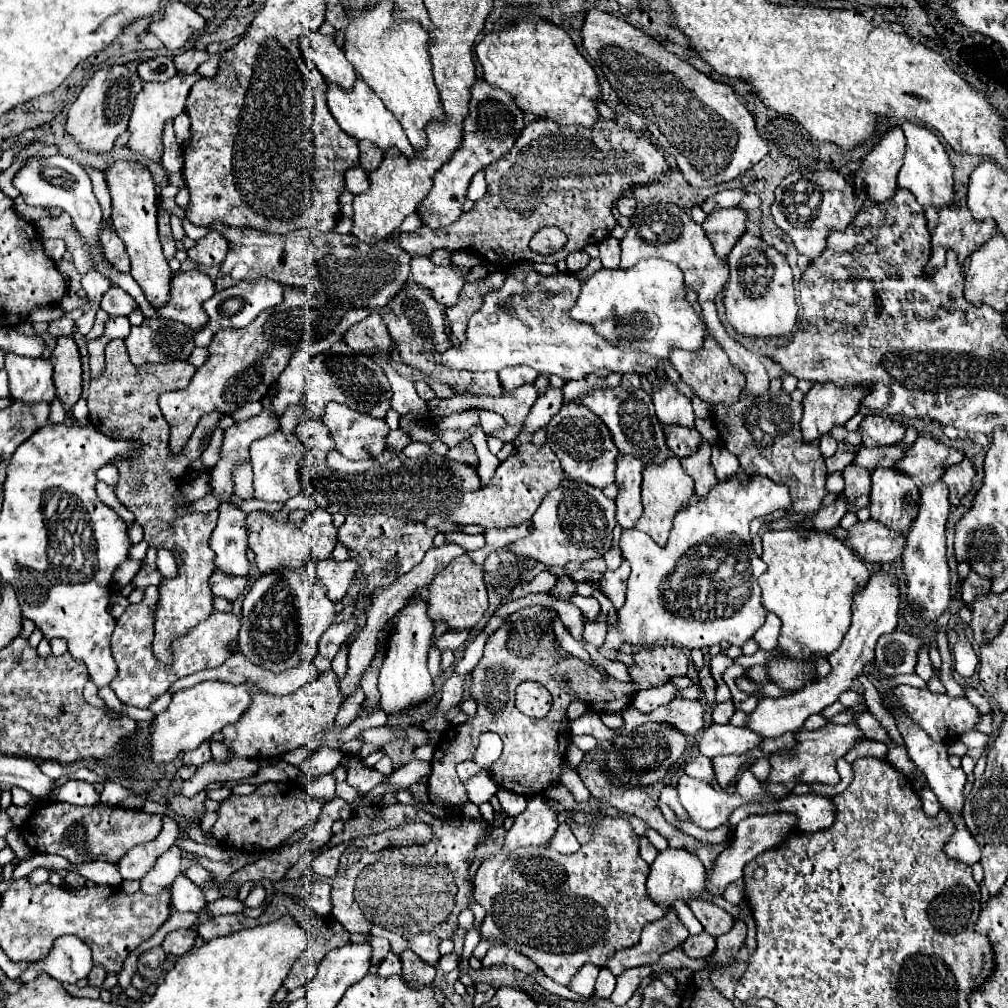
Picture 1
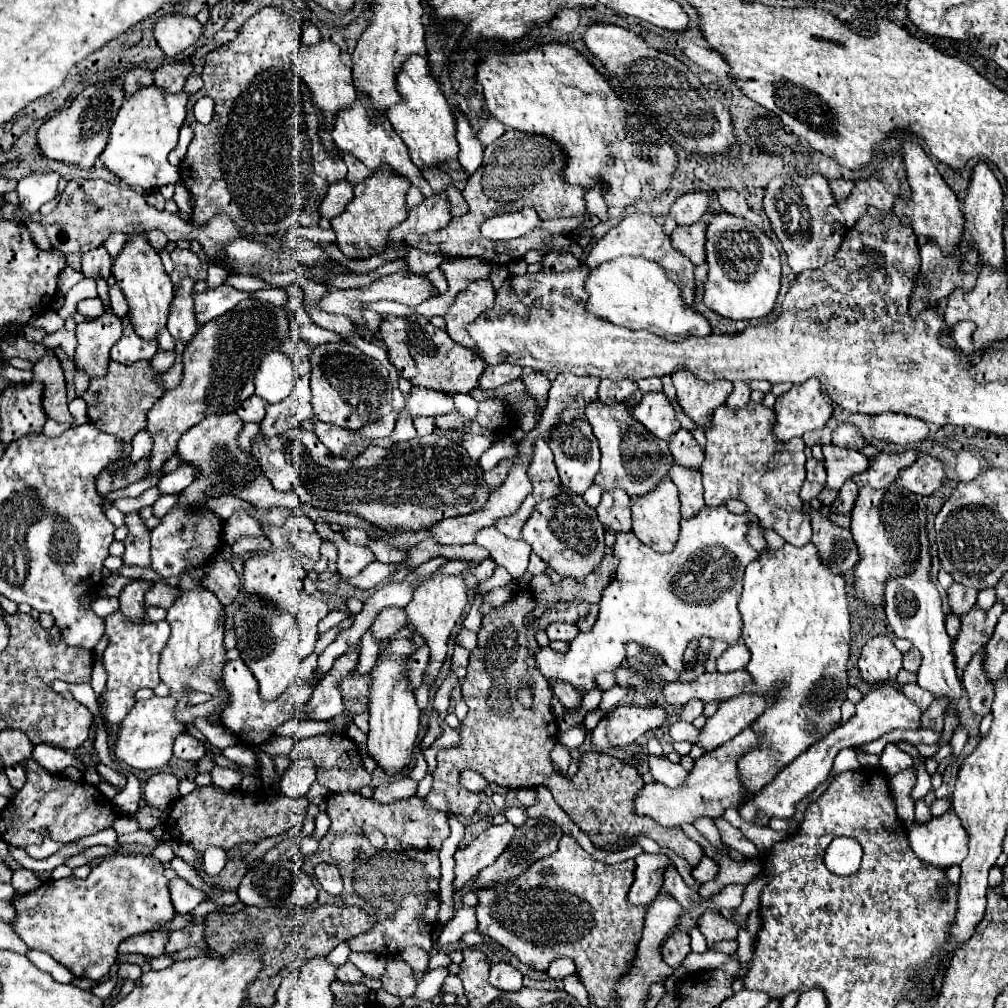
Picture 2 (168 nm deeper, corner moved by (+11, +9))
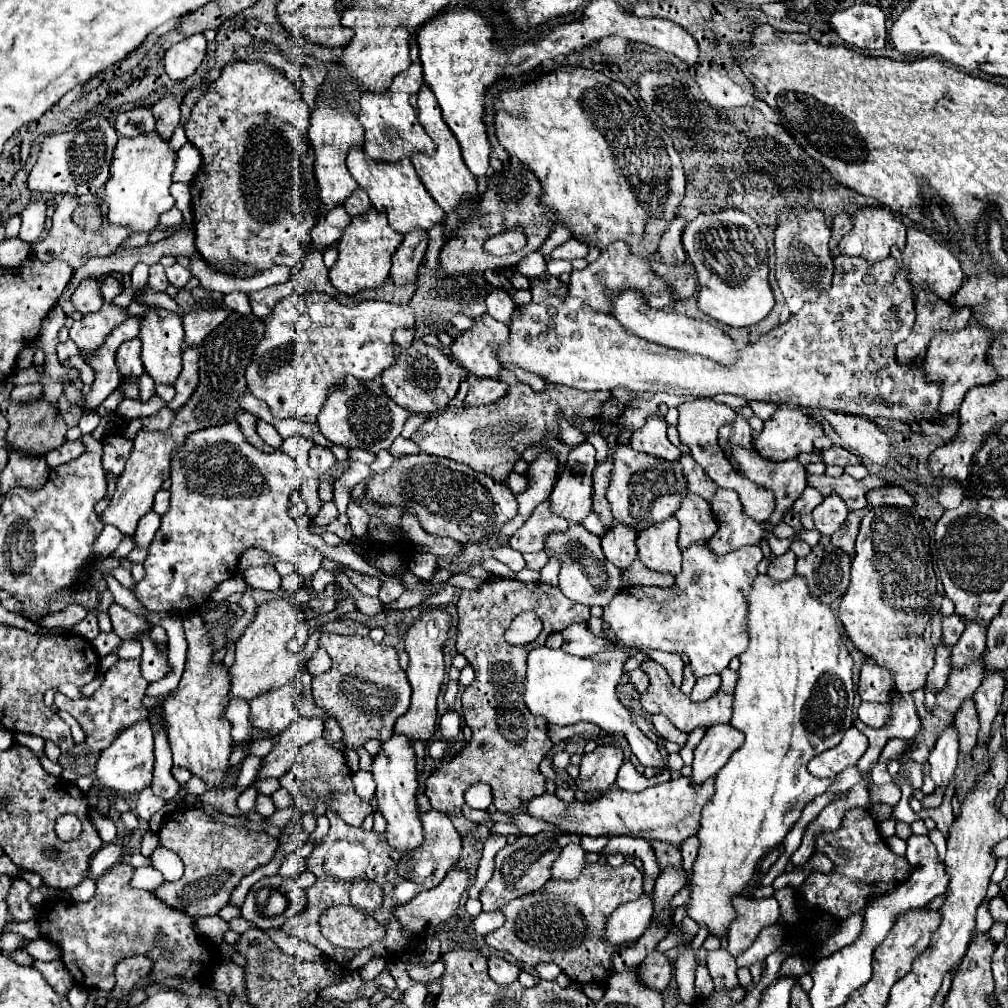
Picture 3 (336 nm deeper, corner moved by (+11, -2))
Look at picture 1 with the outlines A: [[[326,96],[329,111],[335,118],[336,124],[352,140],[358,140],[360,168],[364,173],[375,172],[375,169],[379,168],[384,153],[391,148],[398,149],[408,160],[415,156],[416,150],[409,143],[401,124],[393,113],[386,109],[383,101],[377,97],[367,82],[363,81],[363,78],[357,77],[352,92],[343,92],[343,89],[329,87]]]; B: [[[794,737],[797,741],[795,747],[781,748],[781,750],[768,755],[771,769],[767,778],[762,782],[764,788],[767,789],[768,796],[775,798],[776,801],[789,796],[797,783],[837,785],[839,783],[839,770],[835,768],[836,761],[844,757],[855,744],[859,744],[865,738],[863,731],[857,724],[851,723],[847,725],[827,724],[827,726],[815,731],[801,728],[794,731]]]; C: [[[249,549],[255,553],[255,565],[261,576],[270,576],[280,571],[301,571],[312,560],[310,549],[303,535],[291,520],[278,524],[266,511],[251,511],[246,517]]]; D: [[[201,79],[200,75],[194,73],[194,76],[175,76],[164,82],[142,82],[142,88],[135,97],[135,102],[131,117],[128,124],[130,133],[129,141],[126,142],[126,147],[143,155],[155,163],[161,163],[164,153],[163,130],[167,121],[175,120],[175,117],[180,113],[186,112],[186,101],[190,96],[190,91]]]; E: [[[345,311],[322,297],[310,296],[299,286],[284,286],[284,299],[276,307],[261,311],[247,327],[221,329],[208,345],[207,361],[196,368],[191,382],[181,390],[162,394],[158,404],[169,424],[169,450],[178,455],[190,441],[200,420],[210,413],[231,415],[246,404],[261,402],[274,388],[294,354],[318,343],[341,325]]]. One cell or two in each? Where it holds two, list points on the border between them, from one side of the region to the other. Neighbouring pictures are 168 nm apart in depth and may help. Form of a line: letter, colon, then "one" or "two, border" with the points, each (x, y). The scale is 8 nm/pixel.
A: two, border (358, 142), (365, 139), (383, 153)
B: one
C: one
D: one
E: one

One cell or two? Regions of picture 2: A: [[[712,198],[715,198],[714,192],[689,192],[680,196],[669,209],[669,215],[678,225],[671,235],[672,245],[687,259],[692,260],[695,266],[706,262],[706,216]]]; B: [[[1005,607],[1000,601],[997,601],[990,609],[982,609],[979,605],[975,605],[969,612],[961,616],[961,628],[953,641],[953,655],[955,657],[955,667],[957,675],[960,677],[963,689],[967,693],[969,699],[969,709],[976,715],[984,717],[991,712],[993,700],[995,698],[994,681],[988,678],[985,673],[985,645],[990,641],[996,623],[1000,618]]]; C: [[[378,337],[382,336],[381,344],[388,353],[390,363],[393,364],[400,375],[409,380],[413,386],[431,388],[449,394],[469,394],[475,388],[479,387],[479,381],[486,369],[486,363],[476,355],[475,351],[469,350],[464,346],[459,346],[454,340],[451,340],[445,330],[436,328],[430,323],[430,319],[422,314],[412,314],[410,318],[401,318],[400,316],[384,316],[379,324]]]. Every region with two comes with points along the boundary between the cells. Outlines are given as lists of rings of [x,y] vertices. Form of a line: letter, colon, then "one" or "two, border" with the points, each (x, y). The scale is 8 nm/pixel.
A: two, border (705, 218), (703, 217), (686, 226), (678, 227)
B: two, border (984, 647), (969, 659), (963, 667), (960, 678)
C: one

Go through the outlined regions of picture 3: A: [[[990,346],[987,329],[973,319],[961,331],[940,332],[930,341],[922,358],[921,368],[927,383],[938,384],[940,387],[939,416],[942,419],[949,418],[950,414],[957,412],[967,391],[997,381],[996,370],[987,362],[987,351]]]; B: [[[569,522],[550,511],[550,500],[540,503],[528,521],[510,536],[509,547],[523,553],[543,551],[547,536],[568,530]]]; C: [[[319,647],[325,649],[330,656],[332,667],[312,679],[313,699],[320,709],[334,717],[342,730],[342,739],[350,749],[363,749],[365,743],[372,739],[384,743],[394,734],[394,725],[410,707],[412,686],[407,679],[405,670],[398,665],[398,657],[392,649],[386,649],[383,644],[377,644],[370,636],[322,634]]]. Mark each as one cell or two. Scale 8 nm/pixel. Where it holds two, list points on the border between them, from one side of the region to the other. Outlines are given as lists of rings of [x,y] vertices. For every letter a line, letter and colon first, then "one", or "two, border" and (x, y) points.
A: one
B: one
C: one

